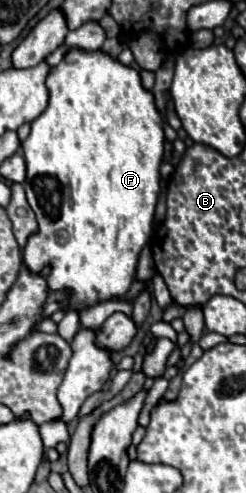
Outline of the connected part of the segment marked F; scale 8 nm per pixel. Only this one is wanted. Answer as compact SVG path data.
M73 48L63 58L63 62L59 66L51 68L51 74L47 76L47 90L49 90L49 106L37 120L31 122L31 134L23 140L23 154L25 154L25 162L27 162L27 180L25 180L23 188L27 194L27 202L29 202L31 210L35 212L35 218L37 218L37 232L33 232L29 236L21 254L23 254L23 264L31 274L39 276L45 268L49 268L49 274L47 274L49 290L51 292L59 292L59 290L67 292L69 310L75 310L77 314L81 314L83 310L93 308L99 302L107 302L111 298L125 296L131 288L131 282L135 280L139 254L151 236L155 206L157 206L157 198L161 194L159 166L163 160L163 140L165 140L163 116L155 108L153 94L141 86L139 72L129 68L129 66L119 64L117 60L111 60L107 54L103 54L99 50L97 52L85 52L85 50Z

